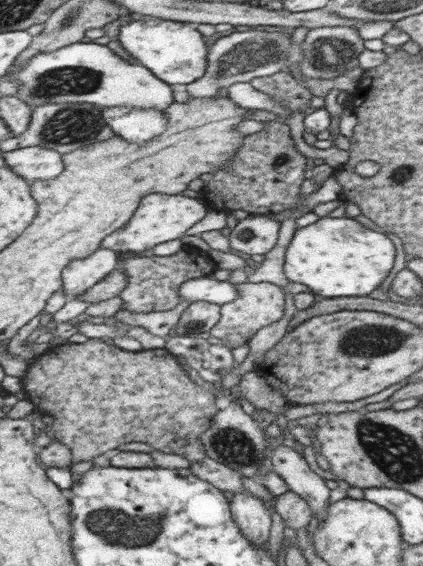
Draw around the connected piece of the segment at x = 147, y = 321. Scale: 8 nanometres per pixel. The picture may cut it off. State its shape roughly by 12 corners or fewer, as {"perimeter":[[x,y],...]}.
{"perimeter":[[121,308],[112,317],[129,327],[143,327],[151,335],[167,338],[180,314],[175,310],[129,312]]}

